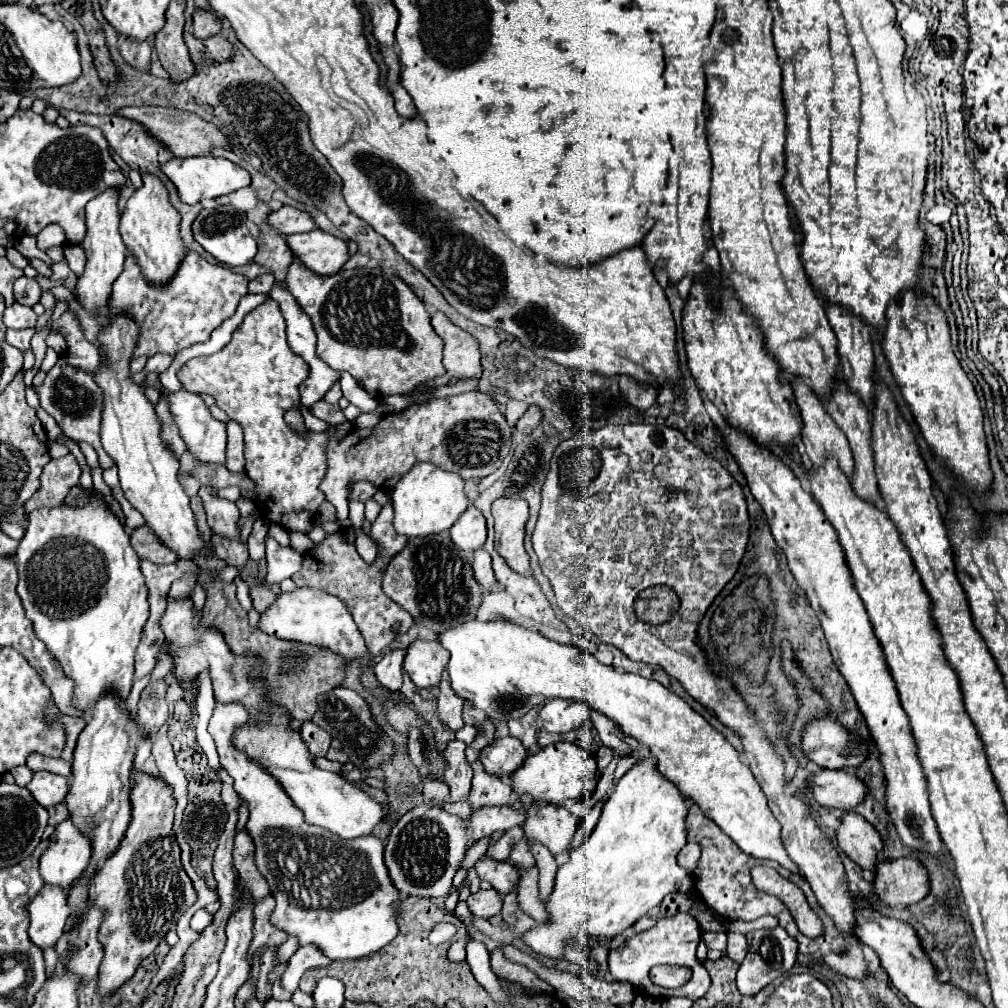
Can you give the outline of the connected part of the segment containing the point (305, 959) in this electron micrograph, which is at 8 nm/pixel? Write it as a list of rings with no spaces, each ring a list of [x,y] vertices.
[[[300,946],[298,952],[290,958],[286,972],[282,974],[282,986],[290,992],[298,988],[302,974],[314,966],[328,966],[330,960],[316,946]]]

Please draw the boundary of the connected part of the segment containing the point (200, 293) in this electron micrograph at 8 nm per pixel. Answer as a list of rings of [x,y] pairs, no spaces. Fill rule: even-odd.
[[[186,250],[186,254],[190,258],[184,256],[184,260],[180,262],[180,268],[176,270],[176,276],[172,276],[172,280],[166,284],[168,288],[150,288],[152,284],[148,280],[144,280],[144,274],[140,272],[140,266],[136,264],[134,256],[126,258],[124,270],[122,274],[116,278],[114,286],[112,286],[112,294],[110,294],[110,312],[128,312],[140,326],[140,342],[138,348],[134,352],[136,356],[154,356],[158,352],[162,354],[178,354],[180,350],[198,344],[198,342],[206,342],[210,338],[210,332],[214,328],[218,328],[222,324],[222,320],[230,318],[236,312],[236,306],[240,302],[240,298],[248,292],[248,278],[242,274],[232,272],[226,266],[218,266],[218,264],[210,264],[206,258],[202,258],[198,252]]]

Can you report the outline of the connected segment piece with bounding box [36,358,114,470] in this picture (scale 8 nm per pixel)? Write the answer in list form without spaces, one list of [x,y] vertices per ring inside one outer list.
[[[58,360],[56,366],[46,374],[46,380],[42,386],[36,388],[40,396],[40,406],[60,424],[64,434],[72,438],[74,442],[88,442],[96,454],[98,454],[98,464],[100,468],[112,468],[114,462],[112,458],[104,452],[100,444],[100,412],[102,412],[102,392],[98,384],[94,382],[92,372],[82,372],[78,368],[72,368],[66,364],[66,360]]]

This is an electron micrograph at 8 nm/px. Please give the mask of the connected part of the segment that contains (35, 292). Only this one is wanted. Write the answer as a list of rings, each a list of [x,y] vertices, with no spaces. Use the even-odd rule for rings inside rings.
[[[22,276],[22,278],[18,278],[14,282],[14,298],[20,304],[34,306],[40,300],[40,294],[42,294],[42,288],[40,288],[40,284],[38,284],[36,278]]]

